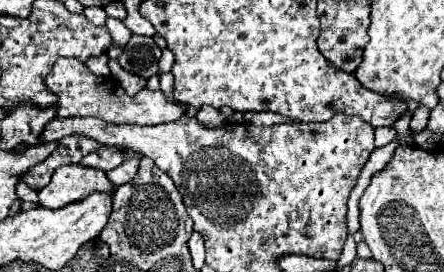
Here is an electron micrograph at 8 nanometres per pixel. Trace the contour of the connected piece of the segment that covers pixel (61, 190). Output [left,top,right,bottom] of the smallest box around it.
[39,165,113,209]

